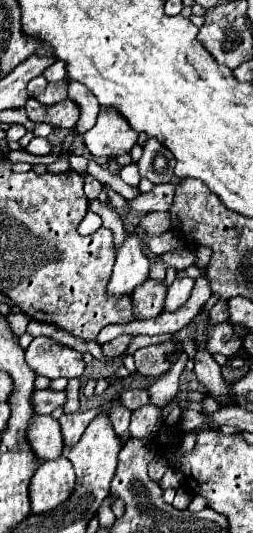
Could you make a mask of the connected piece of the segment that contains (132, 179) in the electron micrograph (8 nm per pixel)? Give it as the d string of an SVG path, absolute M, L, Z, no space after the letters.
M125 165L121 171L119 171L119 177L127 183L127 185L131 185L131 187L139 187L139 181L141 181L141 177L137 175L137 165Z

